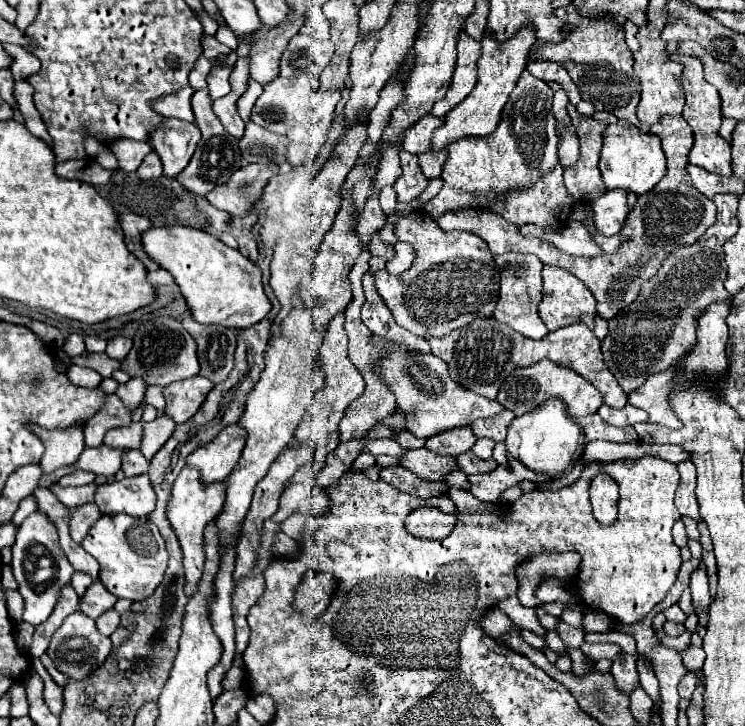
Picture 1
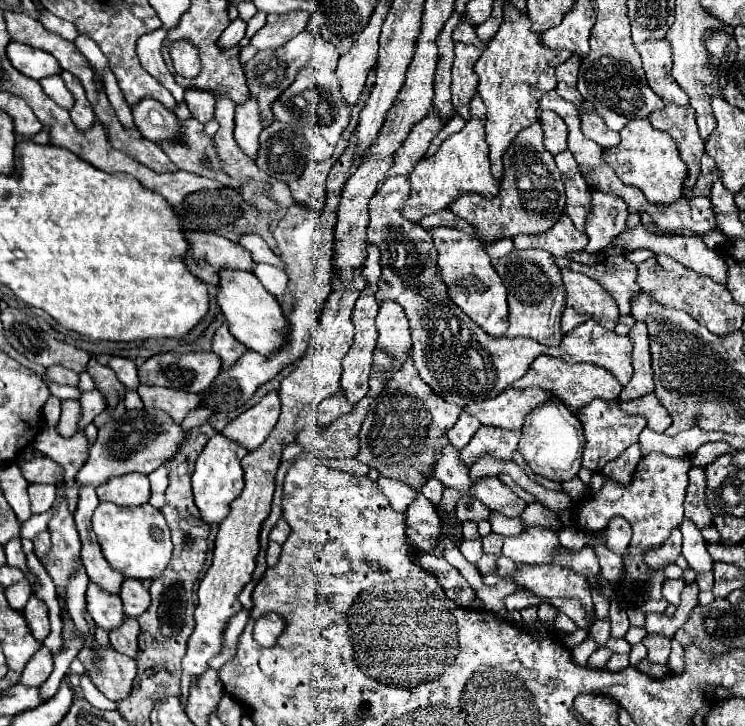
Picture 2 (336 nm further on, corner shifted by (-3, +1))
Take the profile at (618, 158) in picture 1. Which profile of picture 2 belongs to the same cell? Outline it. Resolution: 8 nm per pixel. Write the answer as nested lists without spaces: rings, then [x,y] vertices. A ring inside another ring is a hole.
[[[631,120],[631,124],[621,130],[621,142],[615,148],[607,148],[603,152],[603,158],[623,184],[639,188],[649,202],[669,204],[681,198],[687,166],[681,160],[673,138],[667,132],[655,130],[649,120]]]

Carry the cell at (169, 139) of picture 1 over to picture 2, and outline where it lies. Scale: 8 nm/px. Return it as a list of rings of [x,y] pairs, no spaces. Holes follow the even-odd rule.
[[[153,98],[139,100],[139,104],[135,104],[135,108],[131,112],[133,112],[137,130],[147,140],[153,140],[153,142],[171,140],[171,138],[177,138],[181,132],[179,118],[173,116],[171,110],[167,110],[161,102],[157,102]]]

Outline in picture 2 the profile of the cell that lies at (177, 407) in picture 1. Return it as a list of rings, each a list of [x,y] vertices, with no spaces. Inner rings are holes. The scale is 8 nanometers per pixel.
[[[139,384],[137,394],[141,396],[143,404],[157,406],[165,410],[175,422],[183,422],[187,412],[199,406],[199,396],[191,392],[181,392],[181,390],[171,390],[171,388],[161,388],[161,386],[145,386]]]

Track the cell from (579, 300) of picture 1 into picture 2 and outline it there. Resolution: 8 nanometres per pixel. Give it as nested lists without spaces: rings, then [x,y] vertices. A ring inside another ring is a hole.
[[[563,270],[563,284],[567,288],[567,306],[565,306],[565,312],[563,312],[563,318],[561,318],[561,328],[563,328],[563,334],[571,332],[575,326],[587,322],[589,318],[597,320],[603,328],[607,330],[613,330],[617,320],[619,320],[619,308],[615,304],[615,300],[591,278],[587,278],[585,274],[581,272],[573,272],[573,270]]]

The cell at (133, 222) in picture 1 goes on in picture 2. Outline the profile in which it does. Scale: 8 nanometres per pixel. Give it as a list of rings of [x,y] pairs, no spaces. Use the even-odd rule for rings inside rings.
[[[187,232],[191,252],[185,262],[189,270],[209,286],[219,286],[219,270],[253,272],[257,262],[249,251],[213,232]]]

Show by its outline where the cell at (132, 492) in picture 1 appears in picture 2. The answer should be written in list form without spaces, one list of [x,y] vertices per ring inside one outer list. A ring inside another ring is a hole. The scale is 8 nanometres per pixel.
[[[125,474],[107,480],[97,488],[97,496],[103,502],[113,502],[117,506],[141,506],[149,502],[151,490],[145,474]]]

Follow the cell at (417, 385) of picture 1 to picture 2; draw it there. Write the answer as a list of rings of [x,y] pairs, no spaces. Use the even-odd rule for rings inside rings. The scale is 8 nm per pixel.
[[[507,388],[491,400],[467,406],[465,412],[477,416],[481,424],[499,426],[505,430],[519,430],[523,428],[525,416],[547,400],[553,400],[553,396],[549,392],[543,392],[543,388]]]

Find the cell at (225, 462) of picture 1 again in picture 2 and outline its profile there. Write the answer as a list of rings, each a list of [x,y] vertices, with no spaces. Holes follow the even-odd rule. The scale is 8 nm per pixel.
[[[269,392],[261,398],[259,404],[255,404],[253,408],[249,408],[241,416],[237,416],[233,422],[229,422],[223,428],[223,434],[227,438],[239,442],[247,450],[255,450],[257,446],[261,446],[265,442],[265,438],[277,424],[279,412],[281,412],[279,394]]]

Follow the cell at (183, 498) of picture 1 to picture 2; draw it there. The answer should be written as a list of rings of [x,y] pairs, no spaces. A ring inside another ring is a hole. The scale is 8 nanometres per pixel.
[[[215,434],[199,454],[195,470],[191,474],[191,482],[193,482],[195,506],[199,508],[207,524],[219,524],[229,514],[231,502],[241,494],[243,490],[241,458],[245,454],[247,454],[247,448],[243,448],[241,444],[235,444],[233,440],[227,440],[223,434]]]

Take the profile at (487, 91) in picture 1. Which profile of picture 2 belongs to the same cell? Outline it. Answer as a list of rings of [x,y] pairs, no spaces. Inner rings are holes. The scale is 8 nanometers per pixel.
[[[475,96],[471,102],[471,120],[465,124],[465,128],[449,136],[435,156],[419,160],[415,170],[409,174],[411,196],[401,210],[403,218],[407,218],[411,224],[419,224],[423,216],[449,208],[449,204],[467,192],[495,198],[499,184],[495,184],[491,178],[489,166],[489,146],[485,142],[485,104],[479,96]]]

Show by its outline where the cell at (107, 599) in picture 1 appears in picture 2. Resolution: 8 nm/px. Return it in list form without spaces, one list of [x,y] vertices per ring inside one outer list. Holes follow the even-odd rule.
[[[127,578],[123,582],[121,600],[123,600],[125,614],[129,618],[141,616],[149,608],[149,604],[151,604],[151,596],[149,596],[149,590],[145,588],[143,580],[131,580],[131,578]]]

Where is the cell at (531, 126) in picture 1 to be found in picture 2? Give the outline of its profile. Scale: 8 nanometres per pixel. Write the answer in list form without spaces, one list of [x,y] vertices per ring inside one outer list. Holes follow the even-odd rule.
[[[539,122],[519,132],[519,136],[505,152],[503,162],[505,174],[495,198],[463,194],[449,206],[451,212],[477,228],[475,238],[481,242],[481,246],[489,246],[495,240],[513,238],[517,234],[543,234],[565,212],[565,190],[561,174],[557,172],[551,152],[547,152],[543,146],[543,130]]]

